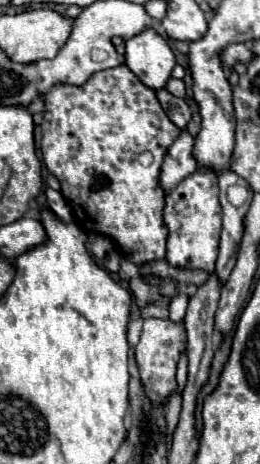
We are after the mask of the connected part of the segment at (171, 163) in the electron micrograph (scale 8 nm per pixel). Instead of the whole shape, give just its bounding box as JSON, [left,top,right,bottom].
[159,130,198,192]

